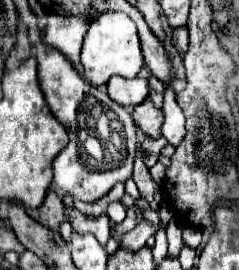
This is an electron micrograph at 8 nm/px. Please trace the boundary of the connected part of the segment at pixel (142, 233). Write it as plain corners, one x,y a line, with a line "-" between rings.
143,220
133,231
125,233
125,235
119,239
119,247
129,249
129,251
139,251
141,247
145,247
147,239
153,237
161,227
165,227
161,221
159,221
157,225
153,225
153,223

